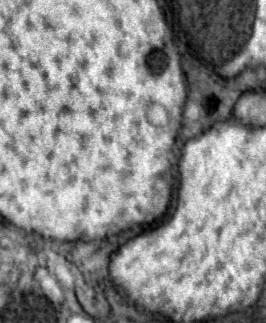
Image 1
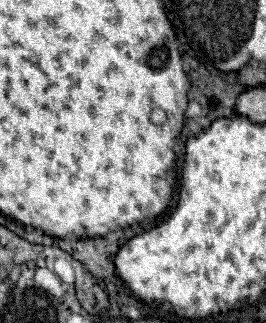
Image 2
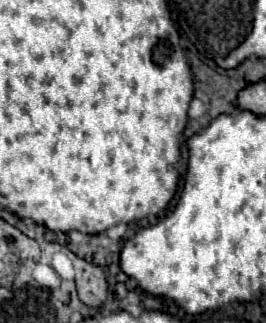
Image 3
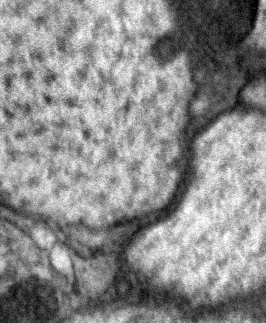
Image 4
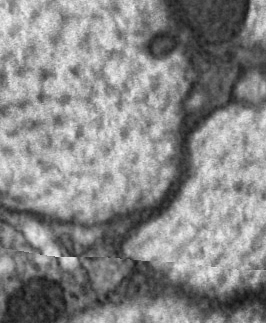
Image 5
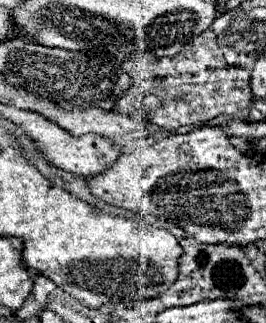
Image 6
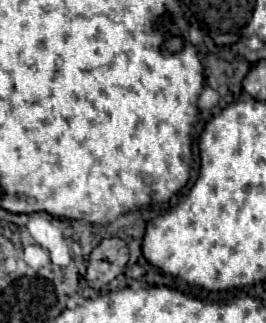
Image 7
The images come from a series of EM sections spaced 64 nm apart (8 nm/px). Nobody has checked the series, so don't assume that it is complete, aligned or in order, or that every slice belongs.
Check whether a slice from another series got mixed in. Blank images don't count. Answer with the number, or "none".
6

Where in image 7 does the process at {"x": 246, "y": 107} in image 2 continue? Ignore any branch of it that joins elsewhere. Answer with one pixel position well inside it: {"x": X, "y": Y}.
{"x": 263, "y": 84}

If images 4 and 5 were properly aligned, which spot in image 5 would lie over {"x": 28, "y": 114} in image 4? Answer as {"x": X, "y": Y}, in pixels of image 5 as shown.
{"x": 20, "y": 113}

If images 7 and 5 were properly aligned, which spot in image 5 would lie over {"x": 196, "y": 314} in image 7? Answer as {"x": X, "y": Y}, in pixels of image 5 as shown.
{"x": 204, "y": 315}

